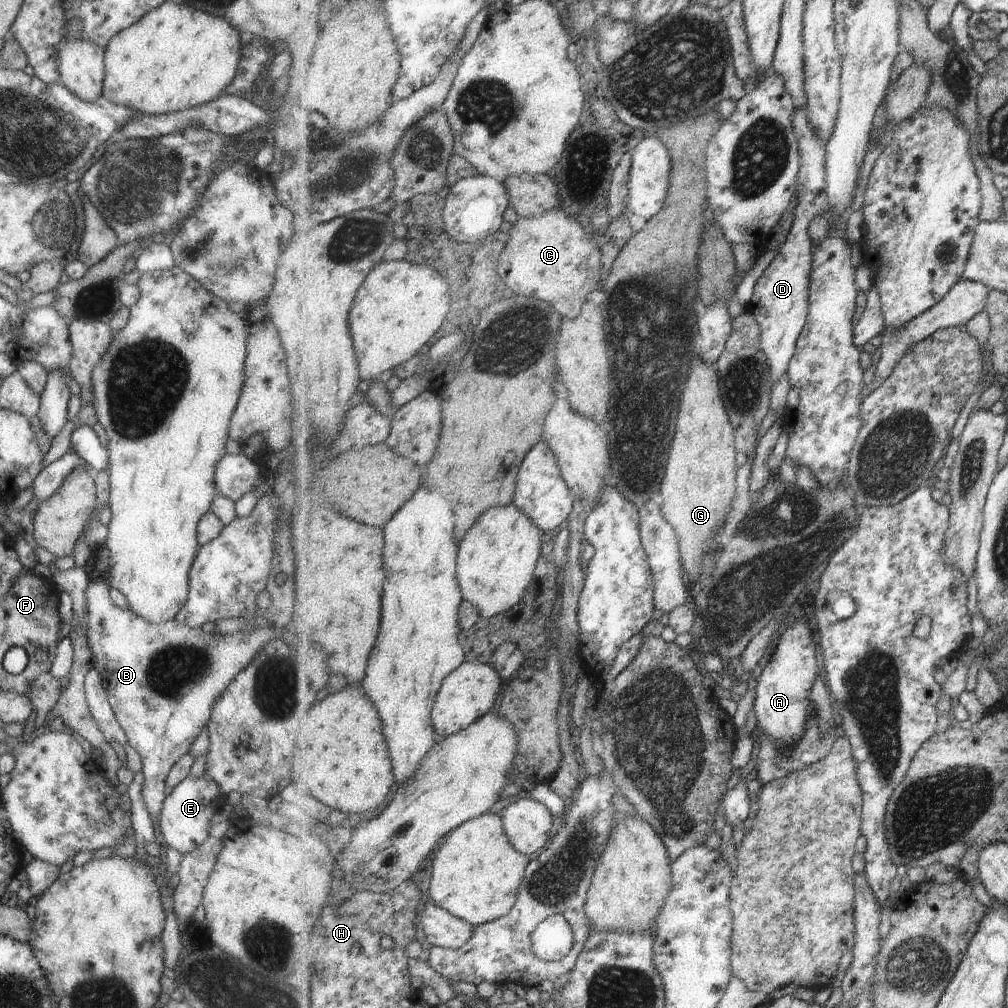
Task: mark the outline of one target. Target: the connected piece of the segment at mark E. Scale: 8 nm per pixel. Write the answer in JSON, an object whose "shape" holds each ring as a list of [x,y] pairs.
{"shape":[[[205,772],[198,778],[188,774],[173,787],[162,802],[158,825],[161,835],[158,839],[165,846],[174,848],[180,854],[193,850],[204,838],[207,838],[209,826],[213,823],[211,816],[222,806],[223,795],[220,794],[218,783],[209,778]]]}

